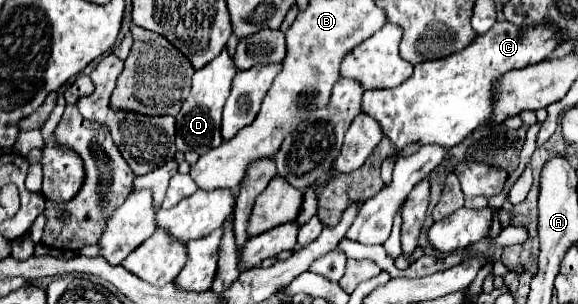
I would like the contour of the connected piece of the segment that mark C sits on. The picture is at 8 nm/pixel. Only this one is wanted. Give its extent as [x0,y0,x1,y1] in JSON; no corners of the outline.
[362,21,562,151]

